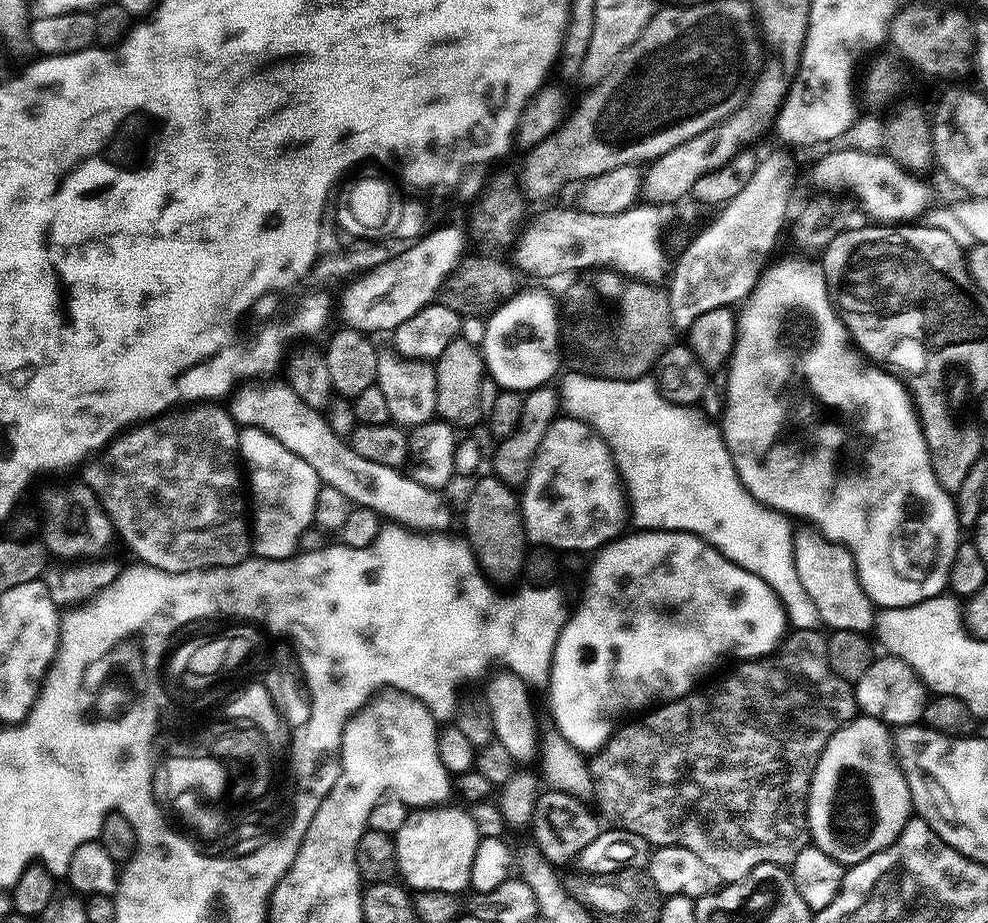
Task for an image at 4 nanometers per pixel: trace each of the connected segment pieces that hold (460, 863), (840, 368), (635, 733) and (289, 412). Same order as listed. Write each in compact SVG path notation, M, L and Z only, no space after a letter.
M433 806L409 811L406 822L394 834L396 841L396 867L398 876L409 889L416 892L426 890L442 890L443 892L463 893L463 888L470 885L470 866L474 866L474 854L480 841L480 824L475 815L471 816L469 809L448 808L449 806Z
M780 260L769 263L764 271L760 274L760 281L756 284L756 289L748 295L748 299L743 301L742 307L738 312L736 321L736 348L732 352L732 359L727 365L728 372L728 397L724 400L724 424L722 423L722 431L724 434L724 444L728 447L728 453L732 455L732 461L736 467L736 473L740 476L744 487L748 489L748 493L761 504L776 509L781 514L787 514L789 517L802 516L803 521L809 522L811 525L817 526L829 540L837 540L840 544L845 544L852 551L852 557L856 563L856 573L860 579L860 584L864 588L864 593L868 595L873 605L877 609L894 608L894 607L910 607L912 604L921 603L926 599L934 599L935 596L941 595L948 588L948 575L950 574L950 562L954 562L954 554L958 550L958 546L962 542L962 529L958 518L956 517L955 499L946 491L938 482L938 478L934 478L934 470L930 462L930 454L928 447L924 441L924 432L920 429L920 421L917 413L914 411L913 401L910 399L910 392L907 387L903 388L897 377L891 371L885 370L883 367L877 366L875 363L869 362L864 353L854 347L853 341L850 339L848 330L844 326L844 321L838 315L837 309L834 307L832 300L828 296L828 287L824 281L824 269L819 263L811 264L808 260Z
M798 628L789 631L780 641L778 650L737 663L733 672L725 674L721 680L713 682L709 688L687 692L677 700L669 700L645 711L639 718L632 718L625 728L617 727L598 752L591 757L592 796L600 802L601 808L609 816L611 823L618 828L630 830L630 834L642 834L648 844L665 848L682 846L698 854L702 862L707 862L721 882L747 880L758 866L778 864L790 866L794 858L809 843L808 831L808 791L812 785L812 775L820 761L820 755L826 750L830 738L839 728L844 728L851 720L857 719L856 694L853 685L843 680L828 661L828 642L825 633L816 628Z
M252 382L249 384L252 384L249 386L249 388L242 388L246 386L240 386L235 389L234 395L236 394L236 397L233 398L232 404L230 403L230 413L233 418L233 420L236 421L237 425L246 427L246 428L261 428L263 432L266 434L270 434L274 438L278 438L278 442L282 442L284 446L291 452L294 452L298 454L300 458L305 460L306 463L311 466L311 468L314 469L316 472L316 477L319 478L321 485L328 485L330 487L336 488L336 490L340 490L343 492L343 494L346 495L347 498L349 498L350 501L352 501L353 505L359 506L361 508L369 508L370 510L374 510L381 518L388 518L390 516L392 519L391 521L397 522L399 525L402 526L409 526L410 528L414 530L425 530L429 533L436 534L439 533L441 530L447 529L444 528L447 526L448 523L451 522L452 516L450 513L448 513L448 508L446 505L444 505L444 500L439 491L433 490L431 487L428 487L427 485L422 484L420 486L416 482L412 482L408 478L404 478L402 471L397 470L395 468L391 468L390 466L382 466L378 462L369 462L367 458L362 458L358 454L354 454L354 450L351 448L350 445L348 445L347 439L343 435L339 436L338 433L335 432L334 429L331 428L330 425L327 424L326 421L323 420L321 413L317 411L317 409L311 408L294 392L294 390L290 387L288 387L287 383L280 382L280 384L256 384L260 382Z

